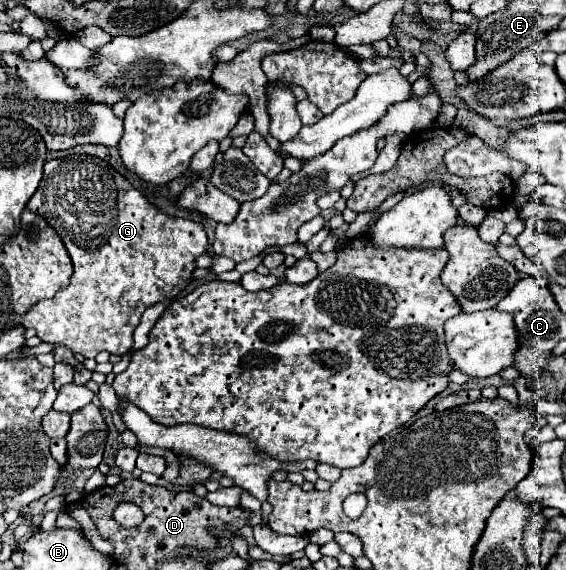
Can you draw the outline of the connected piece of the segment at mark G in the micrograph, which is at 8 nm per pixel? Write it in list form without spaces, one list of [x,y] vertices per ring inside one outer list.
[[[88,154],[48,160],[44,164],[44,178],[26,208],[44,218],[58,232],[72,258],[74,274],[68,288],[62,288],[52,298],[32,306],[22,318],[22,326],[34,328],[40,340],[62,344],[74,354],[82,354],[86,358],[94,358],[100,350],[108,350],[110,354],[128,352],[134,344],[132,334],[142,312],[156,302],[164,302],[180,294],[192,280],[196,258],[208,248],[202,224],[166,216],[166,212],[148,202],[108,162]]]

